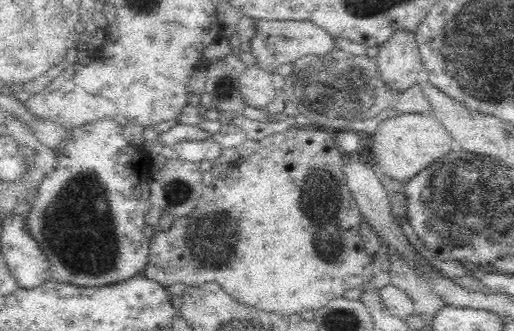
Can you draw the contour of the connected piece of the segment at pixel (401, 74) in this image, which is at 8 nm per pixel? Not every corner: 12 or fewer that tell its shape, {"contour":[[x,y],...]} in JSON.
{"contour":[[395,30],[372,53],[381,80],[404,92],[423,78],[413,32]]}

